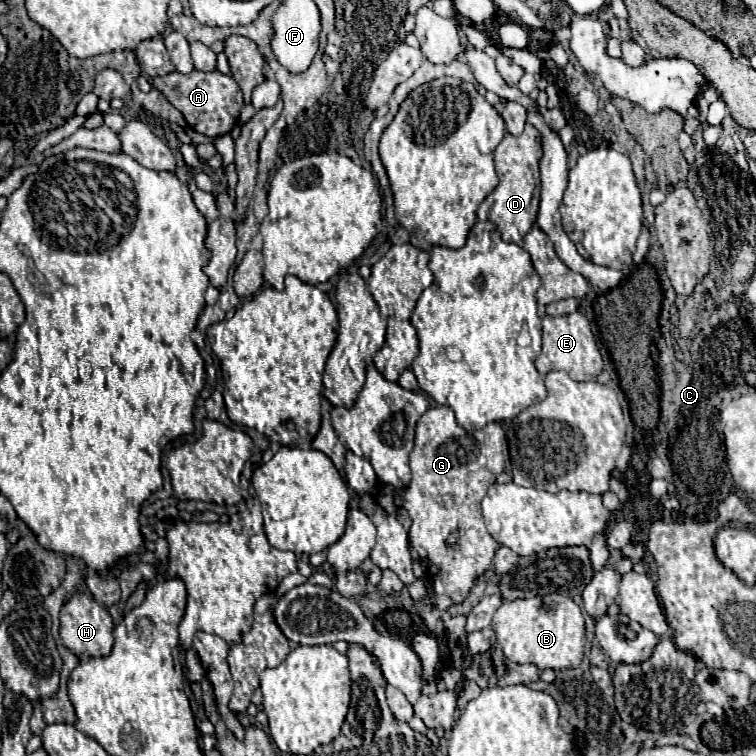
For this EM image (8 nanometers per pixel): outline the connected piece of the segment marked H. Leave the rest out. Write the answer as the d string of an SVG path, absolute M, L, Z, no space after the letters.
M84 593L72 595L60 611L60 639L62 639L64 647L70 649L78 657L80 655L106 657L114 645L112 631L114 631L114 623L112 623L112 617L108 615L106 607L102 607L100 603L96 603L92 597L84 595Z

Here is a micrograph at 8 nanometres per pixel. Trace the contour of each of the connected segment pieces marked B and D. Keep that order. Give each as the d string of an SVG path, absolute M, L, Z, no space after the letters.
M544 595L532 599L504 601L492 623L504 655L514 663L532 663L538 669L578 667L584 657L586 630L580 607L566 595Z
M526 123L524 133L518 137L506 133L502 143L494 149L494 163L496 163L496 173L500 177L500 183L480 203L478 219L480 221L488 219L496 223L496 227L502 233L502 239L508 243L522 243L524 235L536 223L538 201L540 201L540 169L538 169L540 157L542 157L542 135L530 123Z

